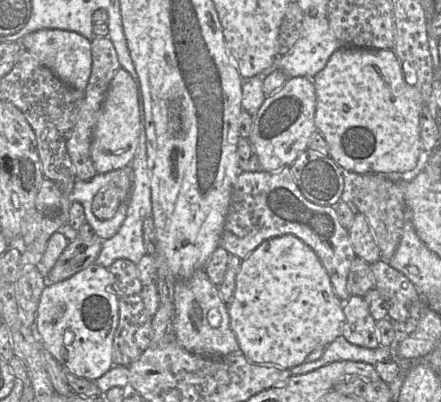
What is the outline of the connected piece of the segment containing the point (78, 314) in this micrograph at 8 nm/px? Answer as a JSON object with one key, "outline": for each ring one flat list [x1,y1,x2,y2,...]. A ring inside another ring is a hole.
{"outline":[[96,263,63,281,45,282,36,329,46,349,67,373,95,381,114,366,113,340,119,324,119,297,113,284,111,272]]}

